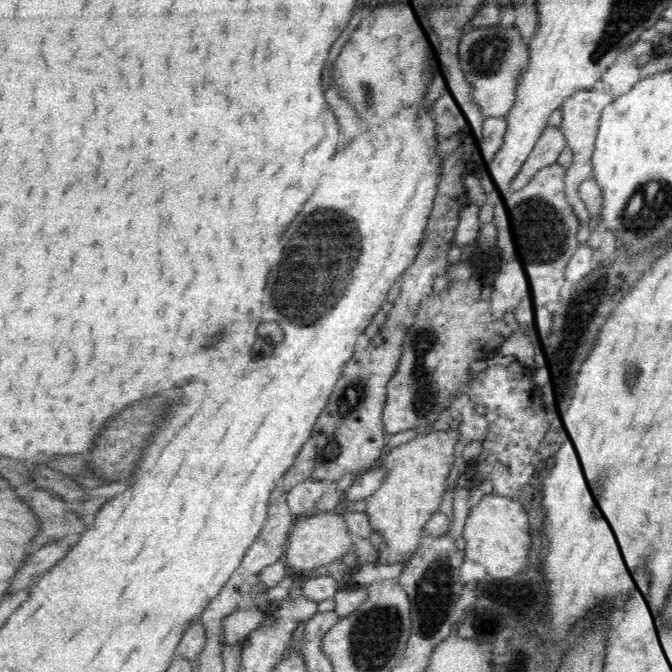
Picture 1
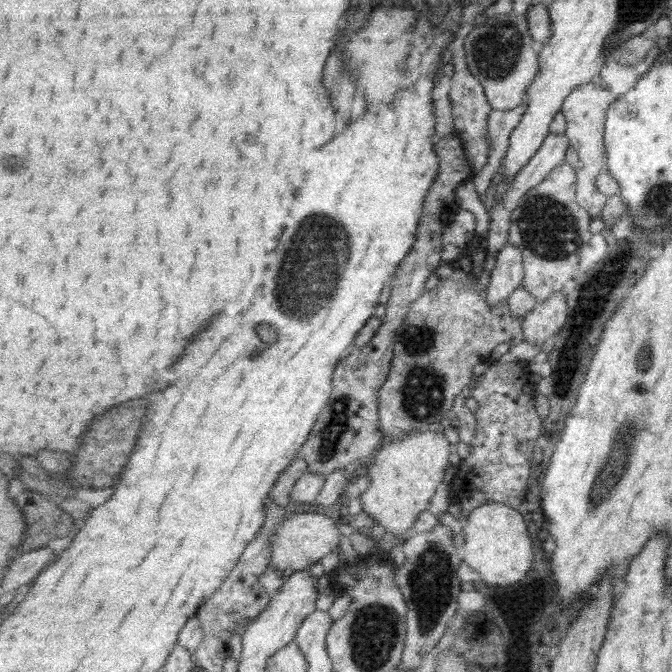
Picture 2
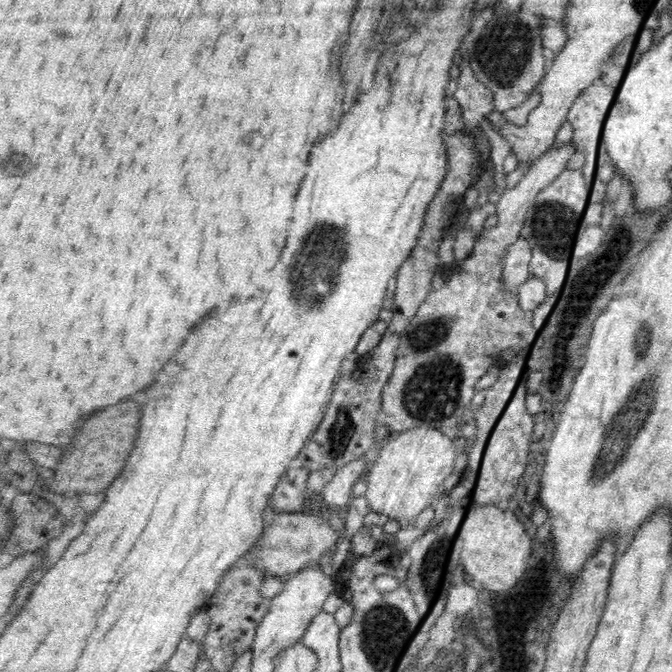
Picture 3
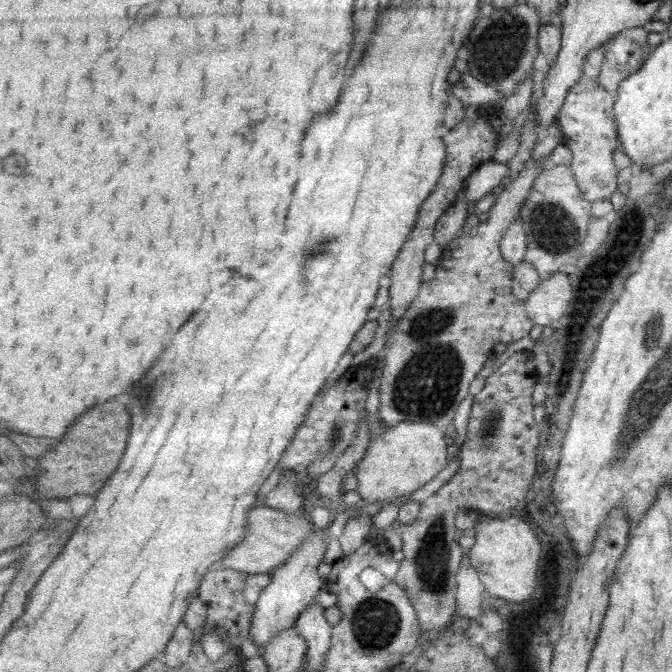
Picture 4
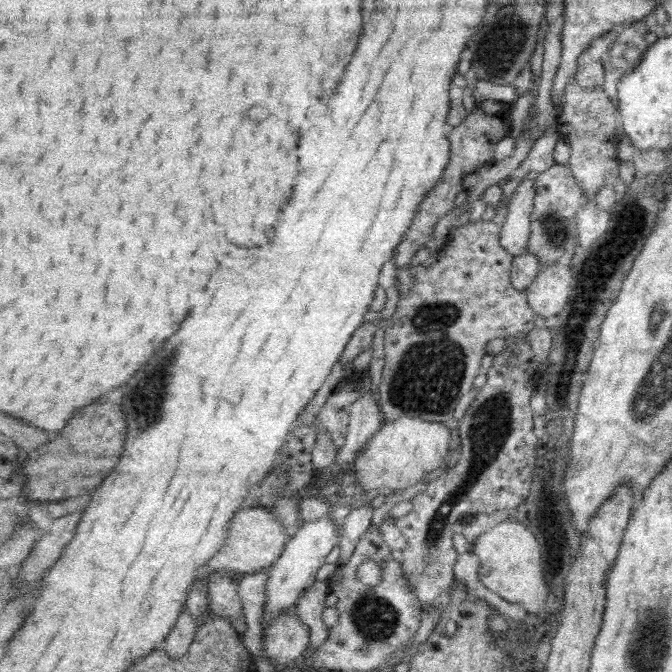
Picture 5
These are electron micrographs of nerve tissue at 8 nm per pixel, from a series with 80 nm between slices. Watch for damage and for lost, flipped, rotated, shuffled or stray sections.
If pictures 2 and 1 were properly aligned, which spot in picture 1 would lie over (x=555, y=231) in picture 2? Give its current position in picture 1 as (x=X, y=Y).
(x=545, y=235)

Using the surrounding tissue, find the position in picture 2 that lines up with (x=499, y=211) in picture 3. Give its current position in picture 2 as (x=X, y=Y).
(x=492, y=208)

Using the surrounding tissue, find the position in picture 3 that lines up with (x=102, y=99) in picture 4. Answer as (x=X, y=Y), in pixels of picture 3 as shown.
(x=104, y=100)

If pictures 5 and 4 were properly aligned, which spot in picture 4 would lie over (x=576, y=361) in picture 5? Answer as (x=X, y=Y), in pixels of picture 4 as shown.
(x=576, y=361)

